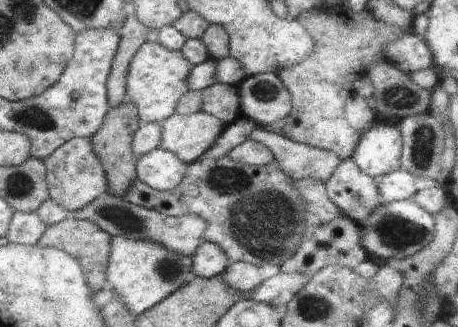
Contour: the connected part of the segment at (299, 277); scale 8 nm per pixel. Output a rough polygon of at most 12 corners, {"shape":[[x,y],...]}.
{"shape":[[281,270],[252,291],[252,301],[284,307],[310,275]]}

